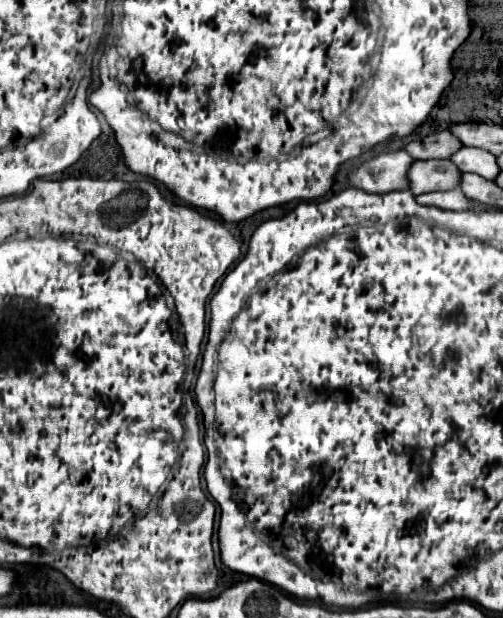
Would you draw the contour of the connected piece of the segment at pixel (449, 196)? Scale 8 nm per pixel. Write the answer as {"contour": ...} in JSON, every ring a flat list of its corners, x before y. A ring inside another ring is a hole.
{"contour":[[459,188,445,190,445,192,429,192,429,194,419,194,417,196,419,204,425,206,437,206,441,210,461,210,461,208,477,208,469,198,459,192]]}

